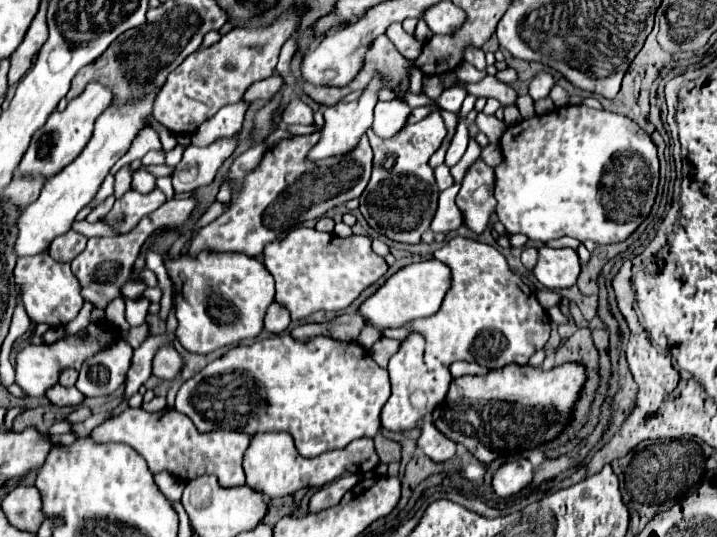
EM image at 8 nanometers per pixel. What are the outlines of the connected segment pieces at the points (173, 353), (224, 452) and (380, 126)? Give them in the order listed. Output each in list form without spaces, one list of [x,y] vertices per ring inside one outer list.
[[[164,346],[154,356],[152,374],[162,380],[174,380],[182,372],[182,368],[184,368],[182,354],[174,346]]]
[[[128,408],[118,418],[106,420],[104,424],[96,426],[90,436],[96,444],[106,442],[122,442],[132,446],[146,462],[152,474],[170,472],[172,476],[190,482],[204,474],[212,474],[218,478],[220,486],[242,486],[246,482],[242,458],[250,444],[250,438],[242,432],[208,432],[200,434],[192,420],[178,412],[176,408],[164,408],[160,412],[146,412],[142,408]]]
[[[390,100],[390,102],[378,102],[374,108],[374,124],[372,130],[380,136],[380,138],[390,138],[394,136],[398,130],[402,130],[408,114],[410,114],[410,106],[406,102],[400,100]]]

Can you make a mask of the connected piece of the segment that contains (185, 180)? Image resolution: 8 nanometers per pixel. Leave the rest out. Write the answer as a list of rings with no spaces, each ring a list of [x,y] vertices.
[[[236,138],[218,140],[206,148],[188,146],[184,150],[184,158],[174,170],[174,178],[172,178],[174,190],[180,194],[210,184],[216,176],[216,170],[234,152],[234,148],[236,148]]]

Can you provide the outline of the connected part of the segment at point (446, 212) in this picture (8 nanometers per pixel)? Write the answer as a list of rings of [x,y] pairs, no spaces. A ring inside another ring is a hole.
[[[454,184],[440,194],[438,210],[436,210],[436,216],[430,226],[434,232],[450,232],[450,230],[456,230],[462,226],[462,212],[458,210],[458,206],[454,202],[458,190],[460,190],[460,184]]]

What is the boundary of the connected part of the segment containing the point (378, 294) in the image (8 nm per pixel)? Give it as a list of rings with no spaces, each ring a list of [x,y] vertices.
[[[434,258],[428,260],[428,262],[404,266],[394,276],[390,276],[386,280],[386,284],[382,288],[378,288],[360,306],[360,314],[374,328],[382,328],[384,330],[384,328],[406,326],[408,322],[412,322],[416,318],[426,318],[426,316],[436,314],[440,304],[442,304],[442,300],[444,300],[444,294],[450,288],[448,284],[450,284],[450,272],[444,268],[442,262],[438,262]]]

